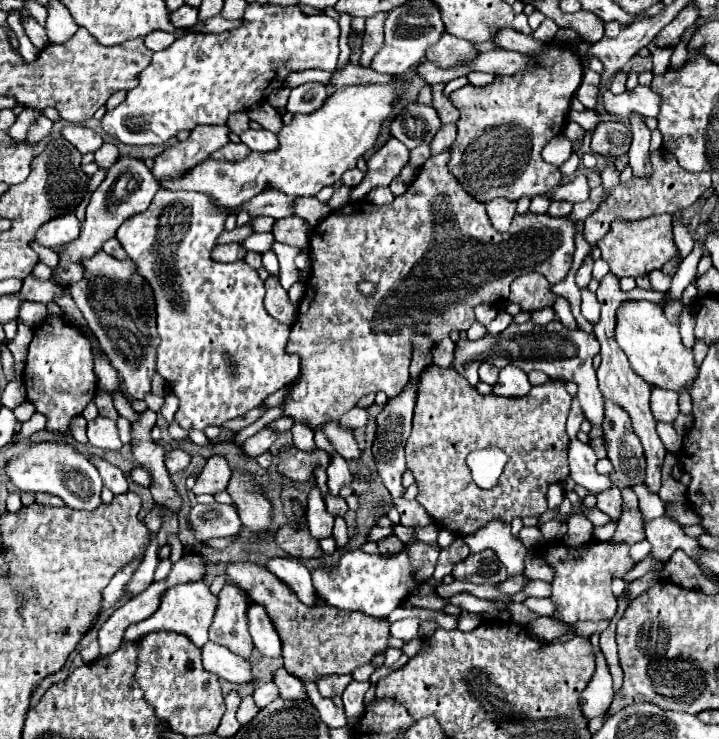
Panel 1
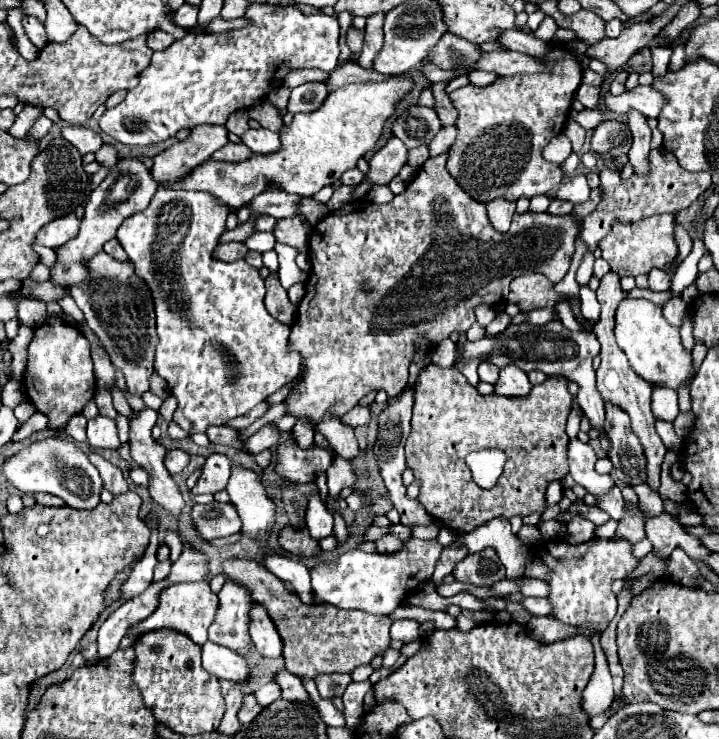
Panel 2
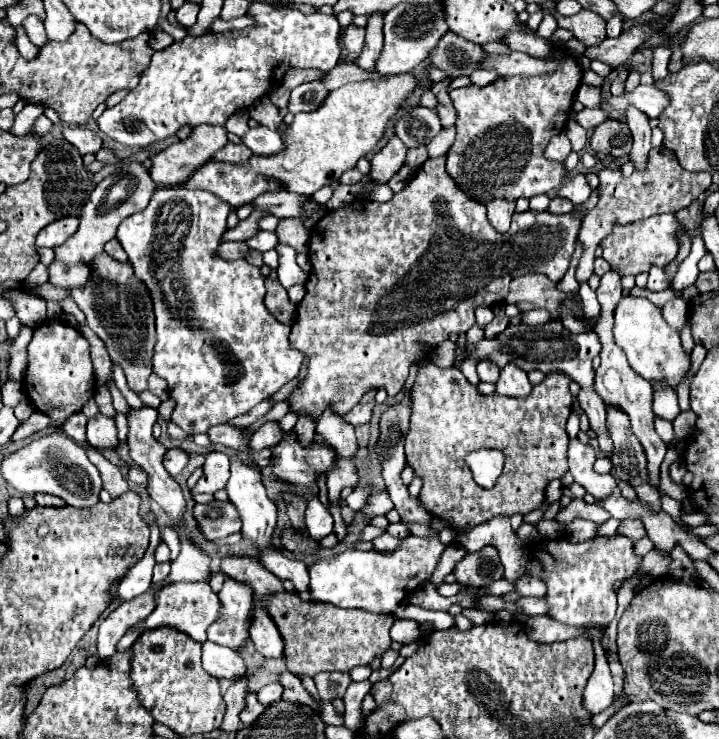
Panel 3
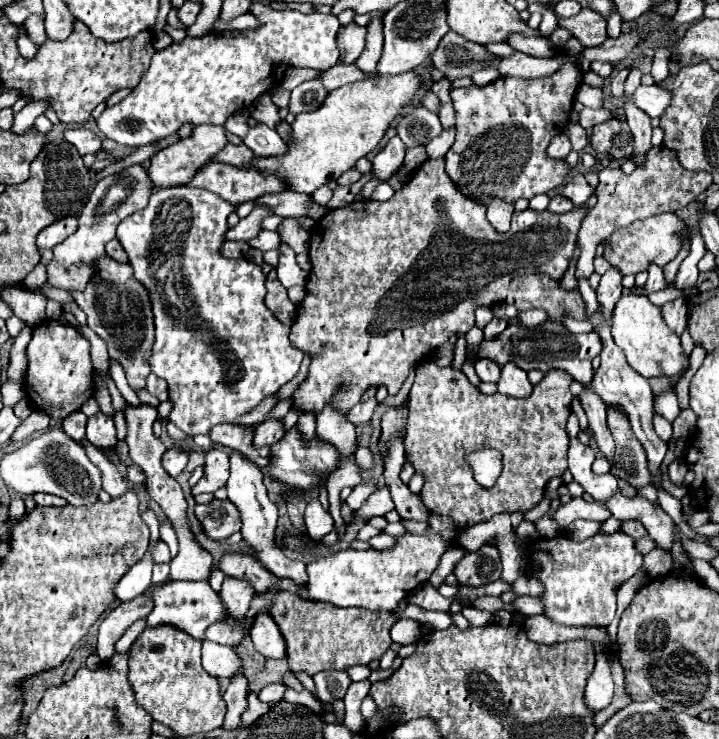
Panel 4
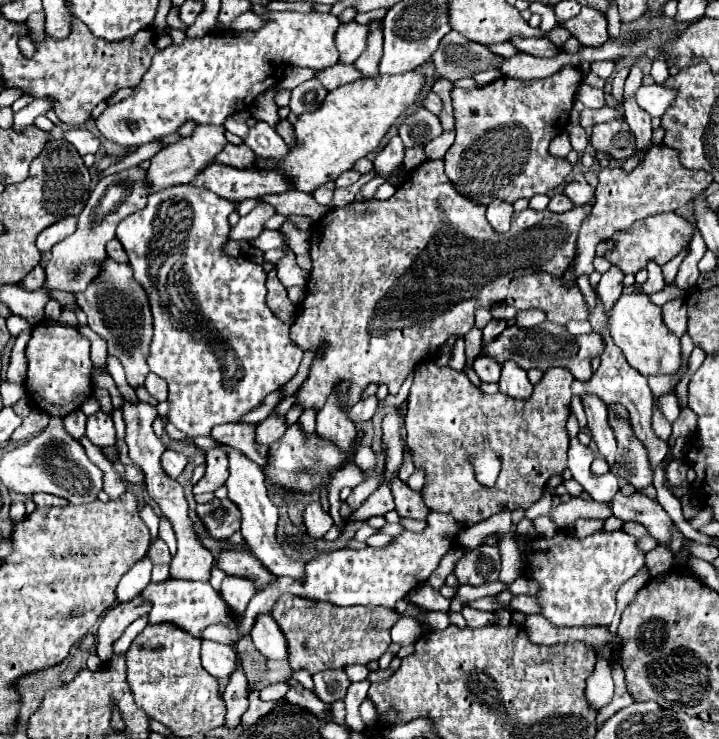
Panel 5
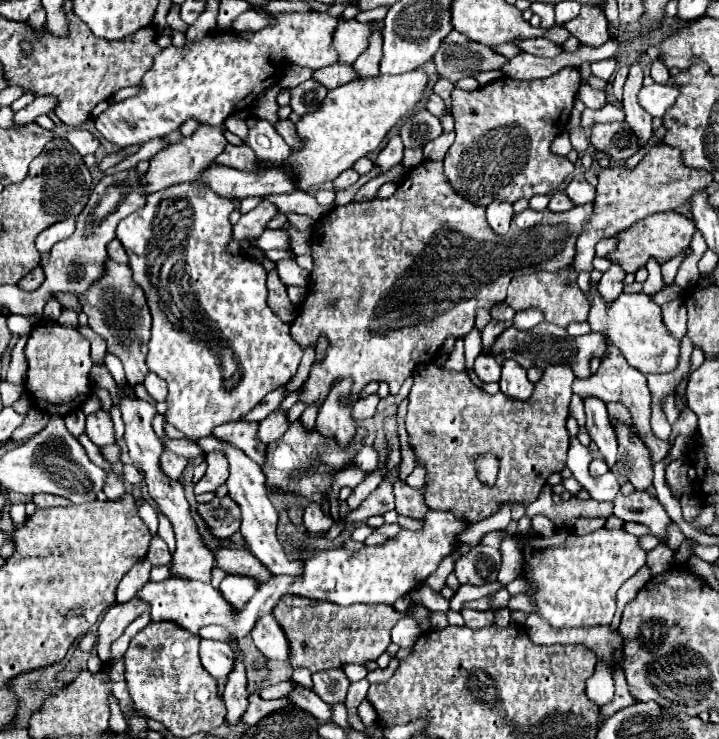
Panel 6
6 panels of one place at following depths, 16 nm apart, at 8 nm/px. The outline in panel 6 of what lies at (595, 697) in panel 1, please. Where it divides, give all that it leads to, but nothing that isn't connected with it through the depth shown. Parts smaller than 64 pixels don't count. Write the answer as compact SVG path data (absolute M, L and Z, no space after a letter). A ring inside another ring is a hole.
M604 660L596 662L594 674L586 680L586 696L598 708L606 706L614 696L614 682L610 674L610 666Z

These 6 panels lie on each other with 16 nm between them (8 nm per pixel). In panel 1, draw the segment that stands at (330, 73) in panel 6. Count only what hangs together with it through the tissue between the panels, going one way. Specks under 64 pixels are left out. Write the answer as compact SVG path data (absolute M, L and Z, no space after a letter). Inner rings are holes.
M348 64L342 72L334 72L332 86L340 88L340 86L358 86L358 84L388 84L390 80L394 80L394 76L378 74L372 72L370 68Z

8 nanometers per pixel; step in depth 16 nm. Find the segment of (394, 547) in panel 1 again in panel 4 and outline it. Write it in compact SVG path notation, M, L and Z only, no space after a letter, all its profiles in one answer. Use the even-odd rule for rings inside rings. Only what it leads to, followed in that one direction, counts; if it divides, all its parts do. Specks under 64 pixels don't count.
M381 533L377 536L372 537L368 540L368 543L375 549L387 549L396 544L397 540L395 537L392 537L388 534Z

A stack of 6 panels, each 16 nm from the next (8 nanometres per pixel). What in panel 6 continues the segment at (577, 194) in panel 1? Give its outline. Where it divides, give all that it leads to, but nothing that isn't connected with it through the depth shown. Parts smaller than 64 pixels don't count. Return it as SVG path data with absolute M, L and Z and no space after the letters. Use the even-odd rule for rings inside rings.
M576 174L576 176L568 182L568 186L564 188L564 192L566 192L566 196L568 196L576 206L588 204L588 202L592 202L594 196L596 196L596 188L590 186L582 174Z

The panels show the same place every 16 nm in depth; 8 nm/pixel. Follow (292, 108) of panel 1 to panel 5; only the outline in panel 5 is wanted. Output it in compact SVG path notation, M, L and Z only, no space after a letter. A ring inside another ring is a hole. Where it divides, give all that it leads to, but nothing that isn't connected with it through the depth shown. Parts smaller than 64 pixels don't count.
M308 80L302 82L300 86L296 86L292 90L292 98L290 98L290 112L294 114L304 114L304 112L314 112L326 98L328 90L320 84L320 80Z

